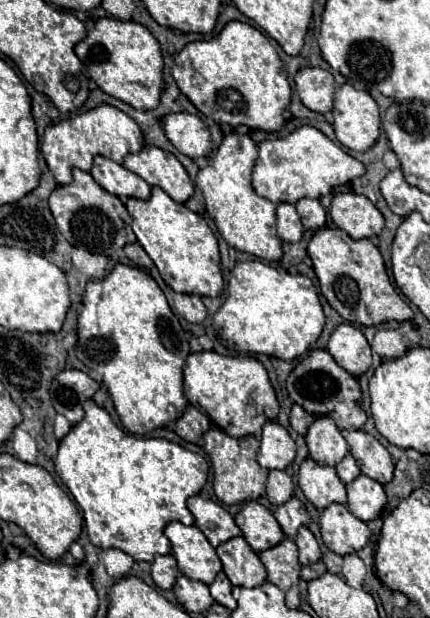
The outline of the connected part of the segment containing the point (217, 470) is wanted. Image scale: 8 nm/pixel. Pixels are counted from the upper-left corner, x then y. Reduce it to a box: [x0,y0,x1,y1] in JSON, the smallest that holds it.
[203,427,267,505]

